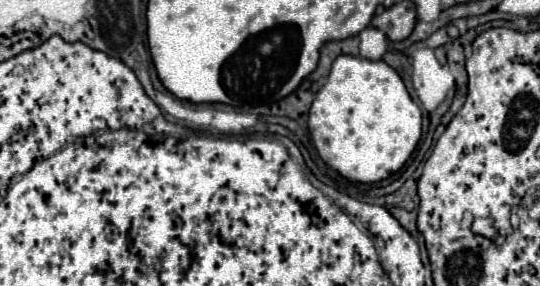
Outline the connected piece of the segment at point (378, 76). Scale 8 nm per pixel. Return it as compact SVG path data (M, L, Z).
M339 55L323 89L315 95L309 109L309 131L319 157L339 175L357 183L375 183L399 171L415 151L421 137L421 109L405 89L403 79L385 61L367 61L361 57Z

